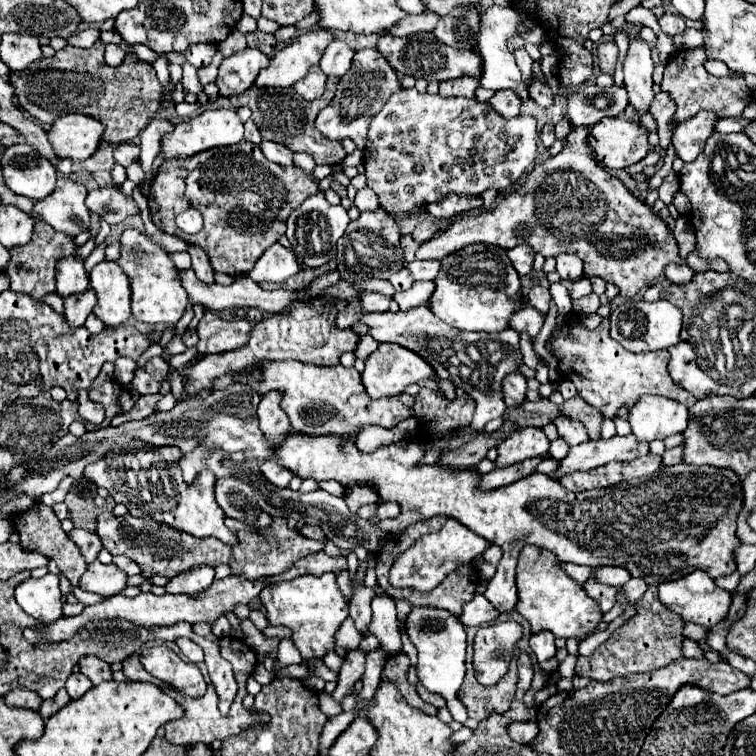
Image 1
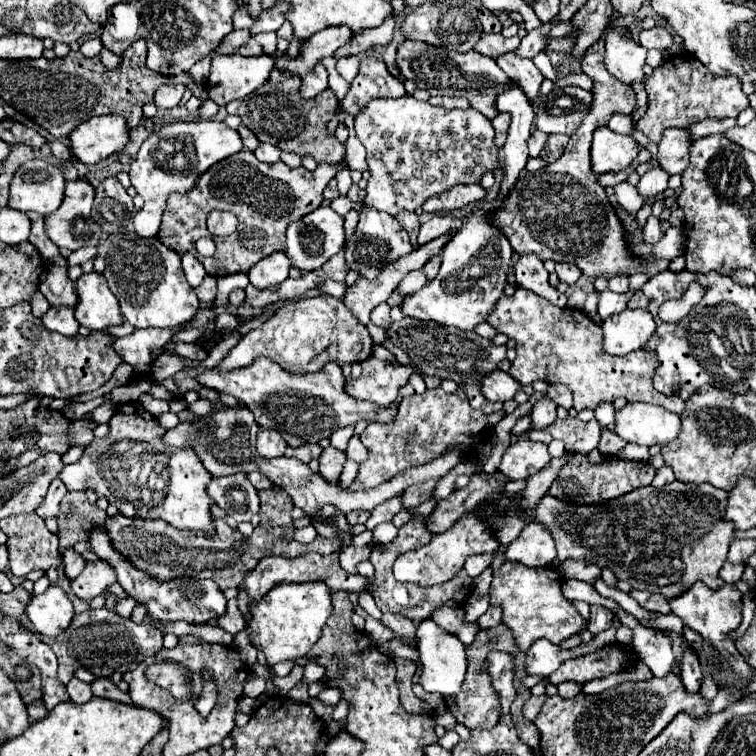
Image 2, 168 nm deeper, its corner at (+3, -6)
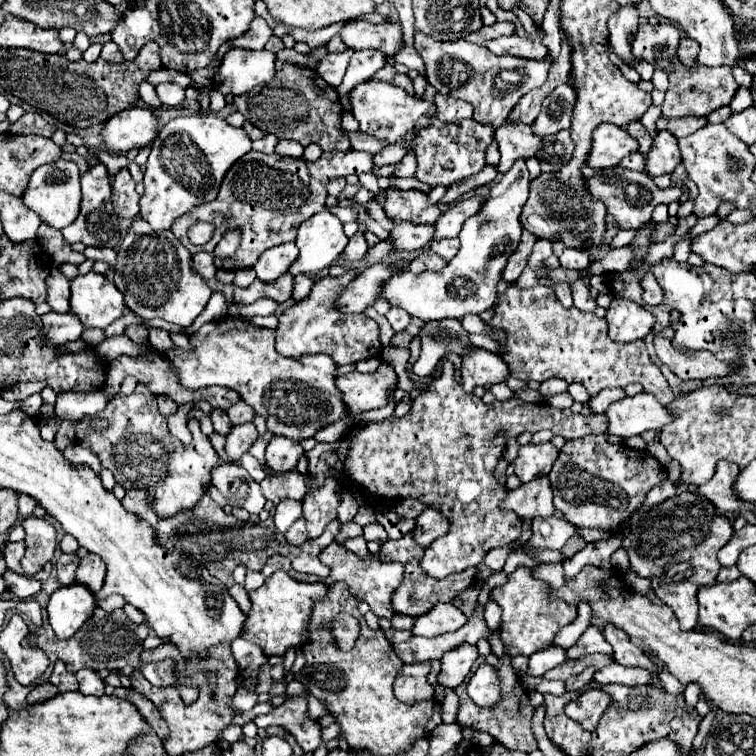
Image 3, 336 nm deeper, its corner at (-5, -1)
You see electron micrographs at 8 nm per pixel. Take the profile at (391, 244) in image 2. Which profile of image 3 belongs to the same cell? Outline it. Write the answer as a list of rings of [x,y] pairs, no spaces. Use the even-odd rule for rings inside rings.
[[[405,221],[405,223],[395,225],[391,239],[393,239],[393,247],[399,251],[419,251],[429,245],[433,233],[435,233],[433,223],[413,225],[413,223]]]

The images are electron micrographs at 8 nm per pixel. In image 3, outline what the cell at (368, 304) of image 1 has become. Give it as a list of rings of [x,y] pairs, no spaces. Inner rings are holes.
[[[389,309],[389,313],[385,315],[387,317],[387,321],[391,323],[391,327],[395,329],[395,331],[403,331],[407,325],[409,325],[409,321],[411,321],[411,315],[407,315],[407,311],[403,311],[403,309]]]

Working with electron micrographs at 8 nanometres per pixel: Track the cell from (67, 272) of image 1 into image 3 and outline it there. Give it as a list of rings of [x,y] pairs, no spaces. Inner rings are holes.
[[[51,269],[47,277],[47,303],[55,313],[67,313],[69,297],[71,297],[69,279],[59,269]]]

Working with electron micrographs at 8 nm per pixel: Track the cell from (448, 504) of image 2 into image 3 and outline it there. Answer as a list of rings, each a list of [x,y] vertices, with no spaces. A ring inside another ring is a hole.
[[[427,507],[415,521],[415,529],[413,529],[415,543],[419,543],[421,547],[429,547],[439,535],[447,533],[447,529],[449,529],[447,519],[439,511]]]

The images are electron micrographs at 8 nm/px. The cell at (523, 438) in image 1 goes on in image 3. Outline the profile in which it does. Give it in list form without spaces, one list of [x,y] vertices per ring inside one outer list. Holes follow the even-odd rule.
[[[541,443],[541,445],[525,445],[519,449],[519,455],[513,463],[515,475],[519,477],[521,483],[529,483],[531,479],[539,479],[543,475],[549,475],[553,461],[557,459],[557,449],[551,443]]]

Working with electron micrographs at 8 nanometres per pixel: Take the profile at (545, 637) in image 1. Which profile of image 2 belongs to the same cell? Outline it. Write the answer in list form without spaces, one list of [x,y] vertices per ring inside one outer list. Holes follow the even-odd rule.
[[[537,640],[527,650],[527,672],[539,676],[551,676],[565,660],[573,658],[575,650],[563,650],[549,640]]]

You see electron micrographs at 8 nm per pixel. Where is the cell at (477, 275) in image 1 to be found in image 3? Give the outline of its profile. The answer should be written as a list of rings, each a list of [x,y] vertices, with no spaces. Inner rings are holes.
[[[519,159],[511,167],[511,171],[507,171],[501,177],[499,183],[491,185],[491,193],[481,213],[467,219],[463,231],[459,233],[461,239],[459,253],[451,259],[451,263],[443,271],[439,273],[423,271],[419,275],[411,273],[409,269],[397,271],[393,279],[383,283],[379,297],[385,299],[391,307],[401,307],[409,315],[423,321],[447,317],[463,319],[469,313],[479,315],[485,309],[493,307],[501,273],[507,265],[509,255],[517,249],[521,239],[523,227],[519,223],[519,215],[527,201],[527,195],[529,195],[529,171],[525,167],[525,161]]]

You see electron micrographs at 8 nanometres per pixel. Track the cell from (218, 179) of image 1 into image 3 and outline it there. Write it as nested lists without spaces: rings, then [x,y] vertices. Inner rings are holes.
[[[349,149],[345,153],[333,151],[333,153],[323,153],[319,161],[311,163],[311,171],[303,159],[293,159],[293,157],[281,157],[277,153],[265,155],[257,151],[249,151],[245,157],[241,157],[225,175],[223,185],[219,189],[219,197],[213,203],[205,203],[183,217],[177,219],[173,225],[173,235],[189,249],[189,253],[199,253],[207,251],[213,253],[215,245],[219,239],[225,235],[225,231],[233,227],[241,227],[243,239],[241,247],[237,249],[235,257],[231,259],[221,259],[215,257],[215,265],[219,269],[249,269],[257,263],[259,255],[267,251],[269,247],[295,241],[299,225],[309,219],[311,215],[319,213],[325,209],[325,197],[327,197],[327,183],[337,177],[347,177],[347,175],[361,175],[373,169],[373,157],[365,151],[355,151]],[[197,221],[209,221],[213,223],[215,235],[207,245],[191,245],[187,237],[187,229],[197,223]]]

